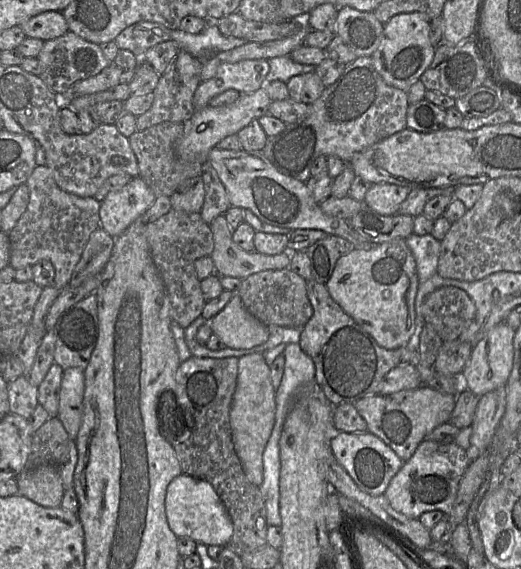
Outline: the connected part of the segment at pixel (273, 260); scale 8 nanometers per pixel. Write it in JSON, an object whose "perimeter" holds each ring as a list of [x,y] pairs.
{"perimeter":[[[224,214],[218,215],[210,223],[214,249],[211,258],[215,272],[219,276],[244,279],[252,274],[266,270],[288,268],[291,261],[289,251],[277,255],[265,255],[259,252],[246,252],[232,239],[232,232]]]}

